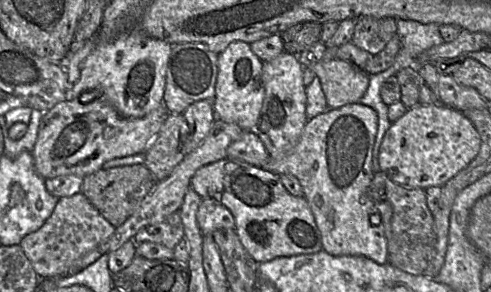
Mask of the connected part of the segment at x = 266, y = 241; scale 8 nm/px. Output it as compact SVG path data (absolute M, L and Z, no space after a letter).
M225 158L198 169L190 188L202 200L215 200L230 210L241 243L259 264L278 257L323 251L321 234L307 200L291 195L275 173Z

